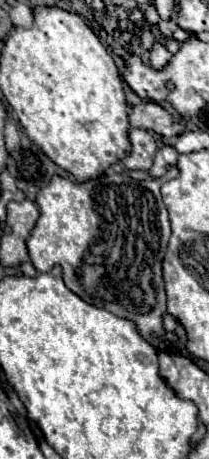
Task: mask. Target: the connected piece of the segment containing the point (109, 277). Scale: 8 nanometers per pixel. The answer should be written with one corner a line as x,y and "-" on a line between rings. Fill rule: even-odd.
111,169
83,183
73,183
67,177
53,175
51,181
37,193
35,203
39,207
39,219
27,237
29,259
37,271
43,273
51,271
53,265
61,265
63,281
75,295
95,307
111,311
117,317
133,321
143,337
165,331
161,325
161,315
165,313
161,261
167,251
171,227
167,219
167,207
163,207
161,201
159,187
161,181
135,181
129,175
119,175

